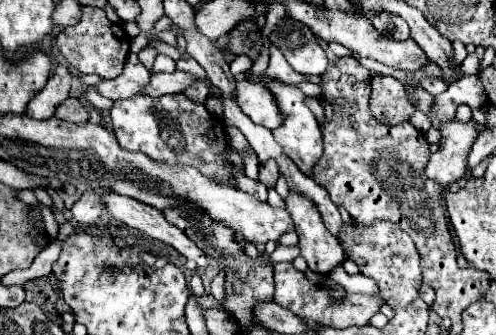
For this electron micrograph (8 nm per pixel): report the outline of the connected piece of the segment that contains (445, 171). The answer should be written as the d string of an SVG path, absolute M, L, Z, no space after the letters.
M452 119L444 123L440 129L440 149L432 153L426 175L440 185L450 185L466 175L468 169L468 149L472 149L472 141L478 137L478 129L474 121L462 123Z

